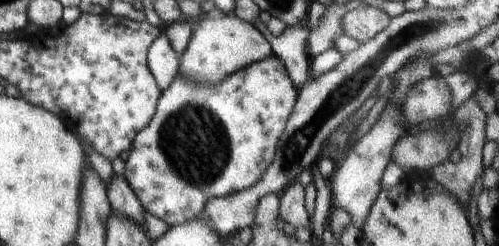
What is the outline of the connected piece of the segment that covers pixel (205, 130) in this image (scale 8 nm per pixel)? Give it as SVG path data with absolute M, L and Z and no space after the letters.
M274 54L214 86L195 83L178 72L168 89L161 92L154 117L133 141L123 178L146 214L162 220L169 228L197 218L209 201L241 192L263 178L298 96L284 64Z

